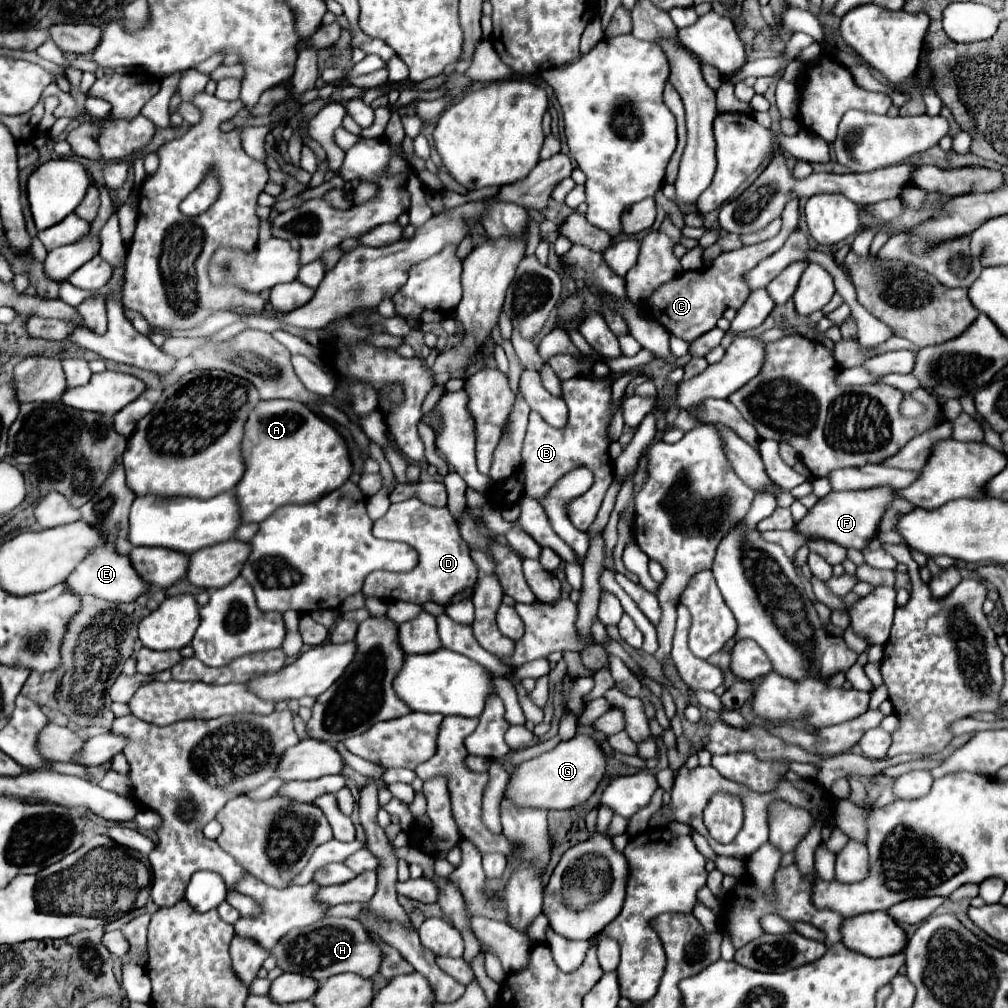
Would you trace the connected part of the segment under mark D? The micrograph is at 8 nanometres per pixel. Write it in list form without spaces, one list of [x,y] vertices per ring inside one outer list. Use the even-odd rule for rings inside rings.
[[[409,498],[405,502],[391,504],[387,514],[373,524],[373,536],[383,540],[405,542],[419,554],[419,562],[411,572],[371,572],[365,578],[363,594],[381,600],[405,600],[413,604],[423,604],[427,600],[447,606],[453,596],[469,590],[475,584],[477,566],[469,556],[469,546],[463,542],[455,520],[447,508],[433,508],[419,498]]]

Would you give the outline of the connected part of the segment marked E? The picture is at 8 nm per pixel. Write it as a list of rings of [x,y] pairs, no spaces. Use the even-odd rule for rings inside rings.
[[[97,546],[89,550],[89,554],[79,562],[79,566],[67,576],[65,584],[69,590],[73,590],[79,596],[93,594],[97,598],[111,600],[111,602],[131,602],[149,590],[147,584],[135,574],[129,556],[119,556],[115,554],[115,550],[109,550],[107,546]]]

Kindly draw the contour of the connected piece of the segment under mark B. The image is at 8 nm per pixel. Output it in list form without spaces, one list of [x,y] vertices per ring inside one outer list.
[[[571,378],[561,382],[561,394],[569,408],[569,418],[563,428],[549,426],[539,414],[531,412],[529,416],[529,428],[527,428],[527,440],[525,440],[525,458],[523,458],[523,470],[525,470],[525,482],[527,482],[527,496],[541,498],[563,474],[577,466],[587,466],[595,474],[595,482],[581,498],[569,504],[569,518],[573,526],[581,532],[585,532],[605,498],[607,488],[613,482],[613,464],[607,454],[607,448],[611,444],[609,436],[609,424],[619,410],[619,402],[611,400],[611,378],[599,380],[599,378]]]

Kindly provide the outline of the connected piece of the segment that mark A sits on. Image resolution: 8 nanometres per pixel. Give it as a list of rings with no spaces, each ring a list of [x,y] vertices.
[[[261,400],[245,422],[241,442],[245,474],[235,486],[243,524],[263,522],[287,504],[309,504],[337,490],[351,476],[345,440],[339,432],[313,414],[305,404],[291,400]]]

